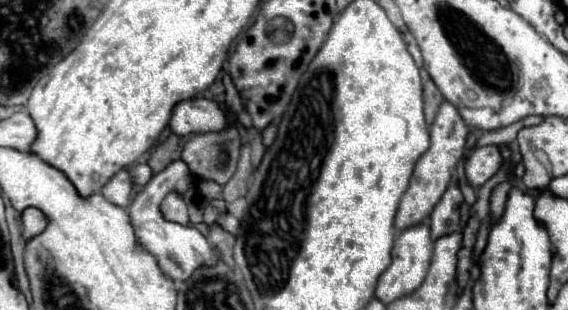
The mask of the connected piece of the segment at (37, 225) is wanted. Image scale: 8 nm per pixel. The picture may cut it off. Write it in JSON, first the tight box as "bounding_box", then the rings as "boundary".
{"bounding_box":[21,207,47,239],"boundary":[[[33,207],[23,211],[21,215],[21,225],[23,225],[23,239],[31,239],[31,235],[37,235],[39,231],[43,231],[43,227],[47,225],[43,219],[41,211],[35,211]]]}

